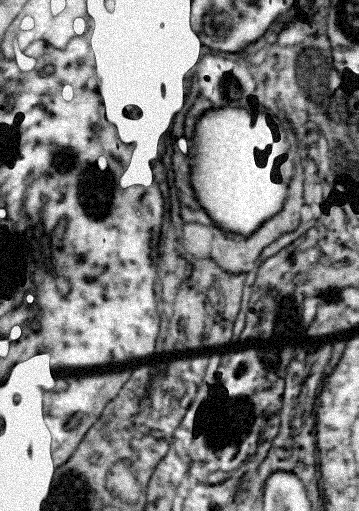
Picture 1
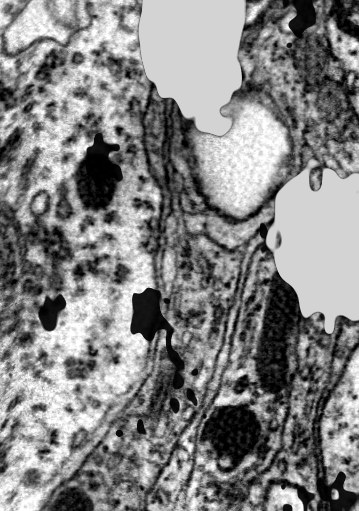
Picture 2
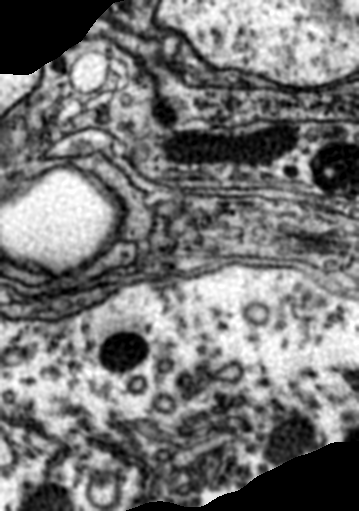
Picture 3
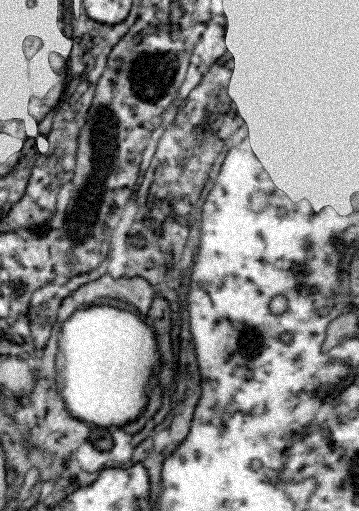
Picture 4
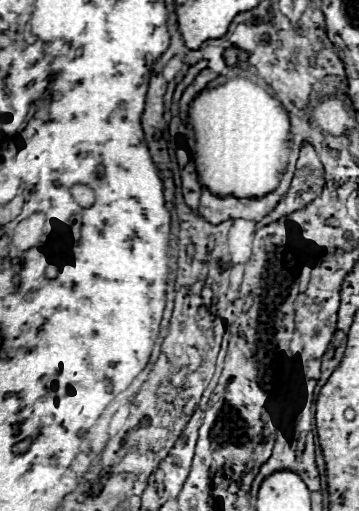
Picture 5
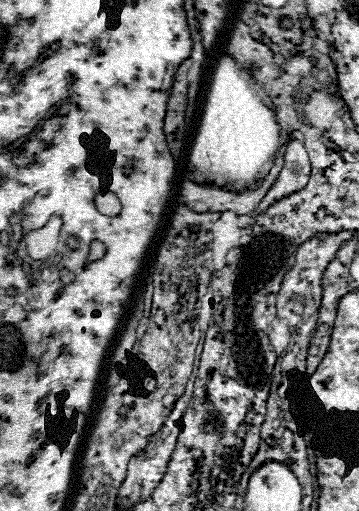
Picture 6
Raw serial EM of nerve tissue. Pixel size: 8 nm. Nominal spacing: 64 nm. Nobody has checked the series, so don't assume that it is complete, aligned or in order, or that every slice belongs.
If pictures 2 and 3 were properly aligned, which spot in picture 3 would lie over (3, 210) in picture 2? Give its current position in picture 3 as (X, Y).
(171, 438)

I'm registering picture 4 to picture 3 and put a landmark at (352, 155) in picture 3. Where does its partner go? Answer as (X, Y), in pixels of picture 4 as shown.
(142, 60)

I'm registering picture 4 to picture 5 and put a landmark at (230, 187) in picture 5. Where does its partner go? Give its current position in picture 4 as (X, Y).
(121, 317)

